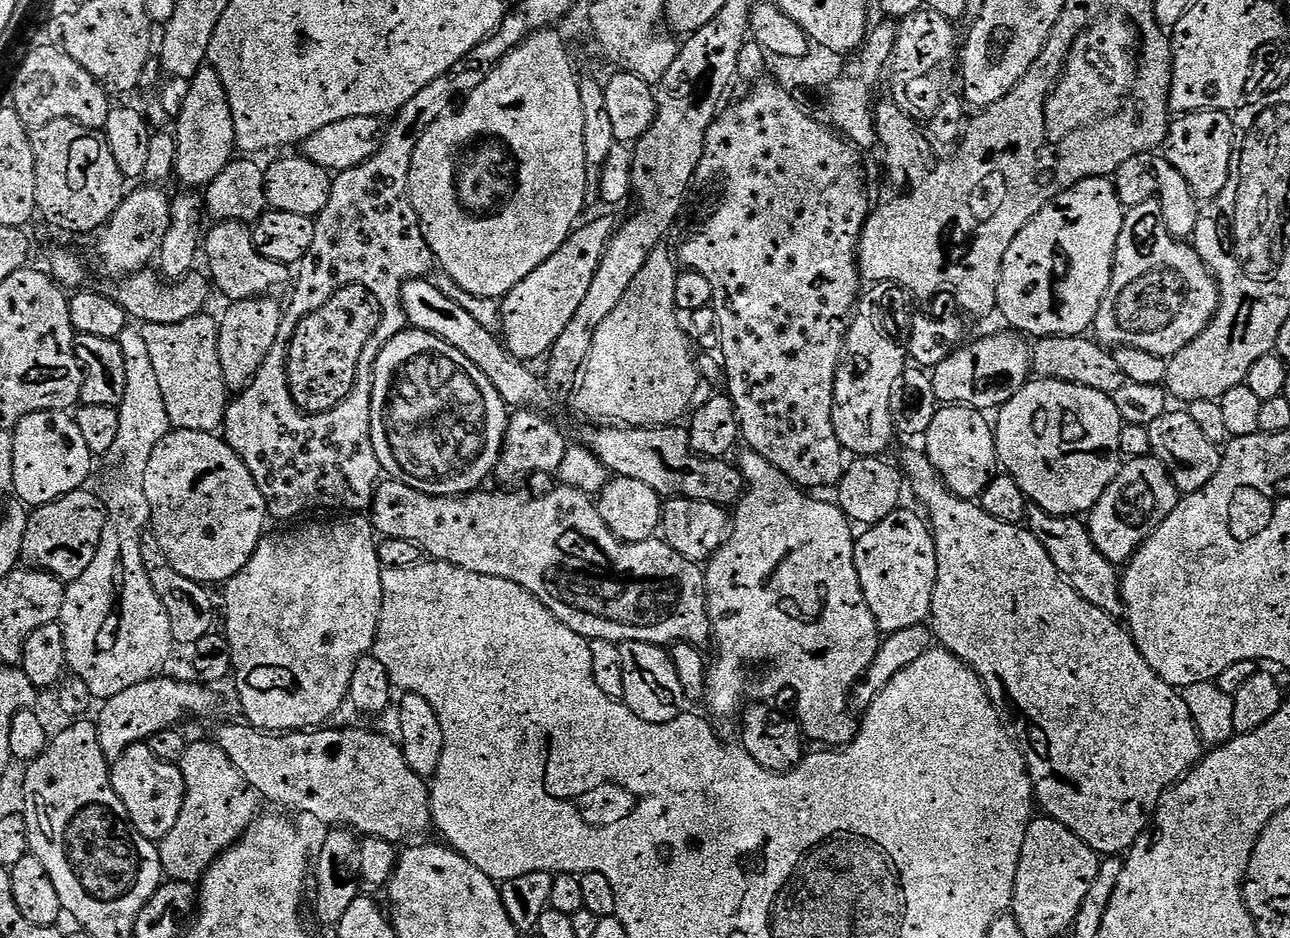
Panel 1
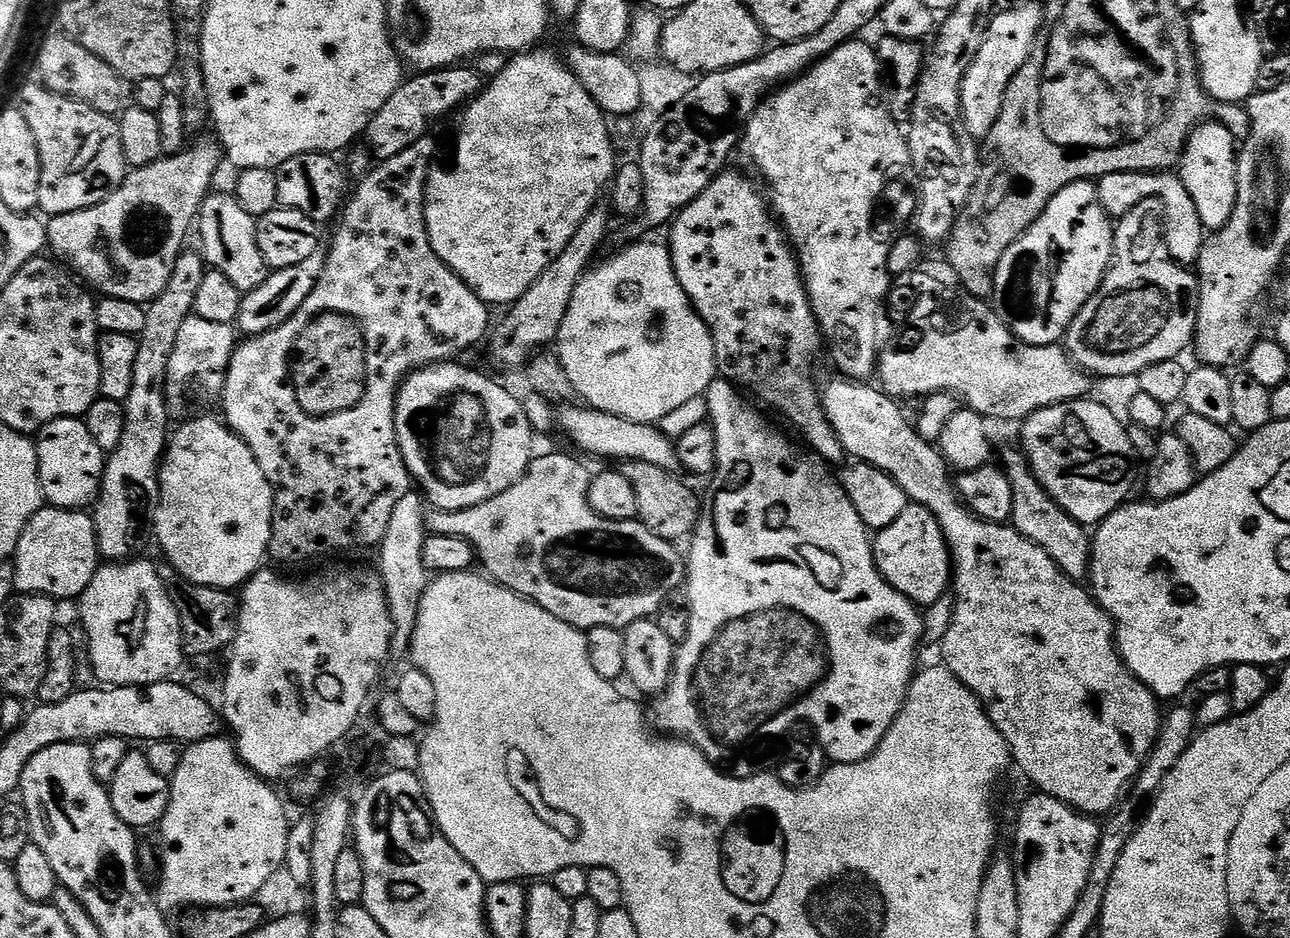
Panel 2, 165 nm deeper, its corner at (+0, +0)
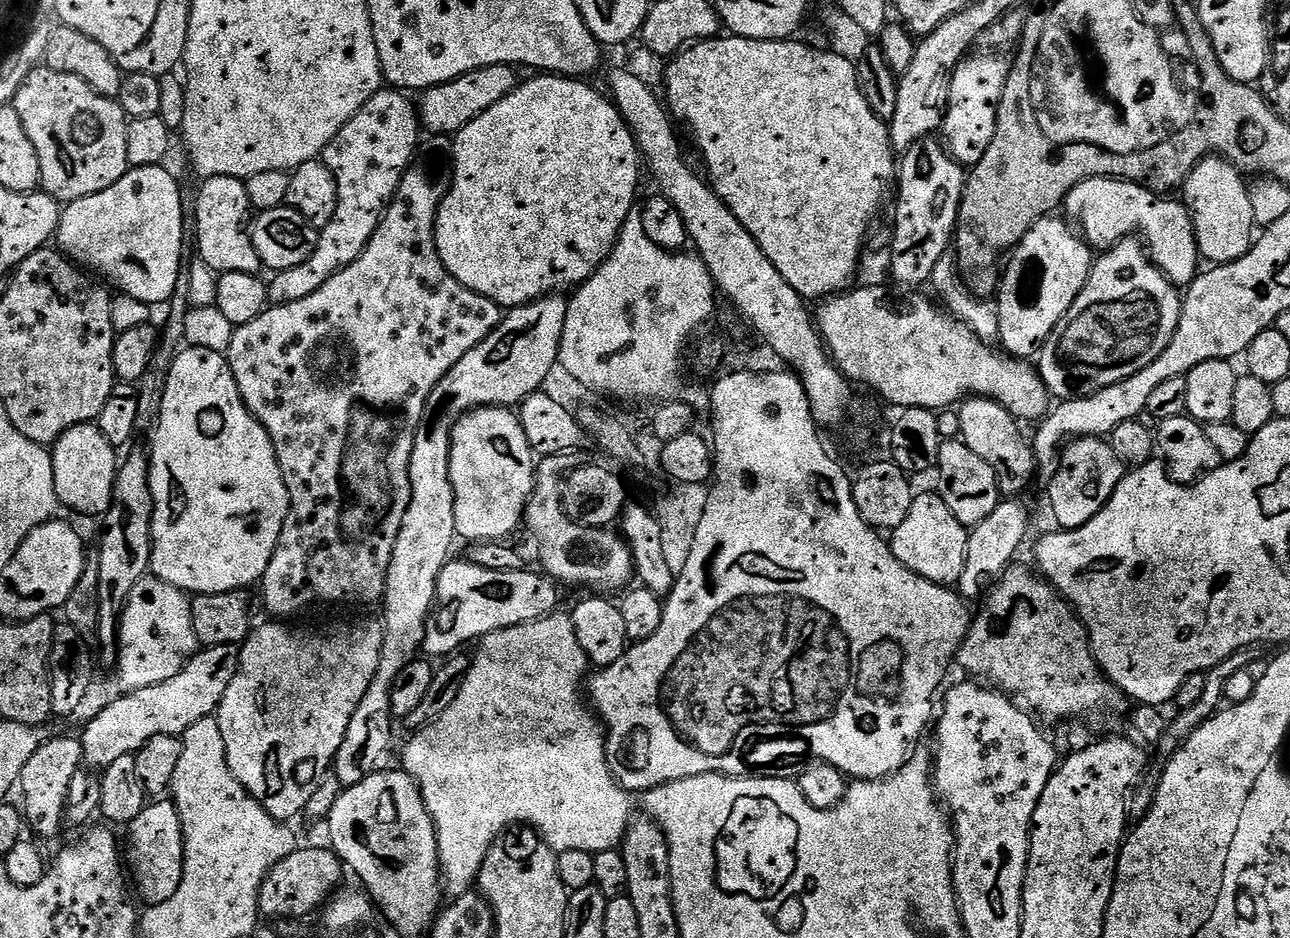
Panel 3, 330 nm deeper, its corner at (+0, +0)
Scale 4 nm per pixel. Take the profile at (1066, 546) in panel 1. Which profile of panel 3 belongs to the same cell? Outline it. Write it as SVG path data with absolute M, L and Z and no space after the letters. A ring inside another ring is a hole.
M968 398L959 405L960 435L982 462L986 462L996 471L996 481L1000 483L1001 493L1020 494L1038 472L1036 454L1033 445L1024 437L1021 421L1011 416L998 402L983 398Z

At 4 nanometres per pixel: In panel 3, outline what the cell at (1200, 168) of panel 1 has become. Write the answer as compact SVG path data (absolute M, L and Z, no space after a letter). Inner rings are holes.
M1213 154L1200 160L1183 182L1182 200L1192 216L1200 255L1209 265L1234 262L1245 256L1254 243L1250 194L1248 184L1243 178L1245 179L1241 169L1235 164Z

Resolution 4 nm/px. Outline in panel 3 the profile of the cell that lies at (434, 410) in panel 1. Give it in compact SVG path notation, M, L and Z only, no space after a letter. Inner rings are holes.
M511 407L473 408L452 431L452 449L448 455L450 482L454 486L454 522L456 534L467 542L504 542L516 527L521 527L524 507L536 489L538 460L520 425L520 417Z

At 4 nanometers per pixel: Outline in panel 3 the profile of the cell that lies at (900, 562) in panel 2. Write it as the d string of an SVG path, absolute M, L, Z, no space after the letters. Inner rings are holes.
M935 491L924 492L915 497L910 506L910 514L902 522L902 526L891 529L890 543L894 558L902 562L914 574L926 578L935 584L956 586L962 576L962 566L966 566L966 546L969 529L954 514L950 514L950 506Z

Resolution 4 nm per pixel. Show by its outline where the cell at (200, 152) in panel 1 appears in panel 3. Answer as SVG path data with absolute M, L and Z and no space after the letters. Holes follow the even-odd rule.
M164 166L154 168L129 167L128 172L122 179L114 182L114 186L106 186L106 190L98 190L98 194L90 194L90 198L78 198L71 201L61 211L60 224L56 228L56 235L54 237L55 243L60 243L58 245L59 251L67 256L69 260L79 265L81 269L95 274L105 285L111 286L113 289L116 287L115 291L117 293L129 296L130 298L138 298L138 302L146 302L153 306L159 306L159 304L164 306L171 301L174 290L178 286L178 278L182 275L180 259L184 256L184 200L180 197L179 182L166 169L167 167Z

